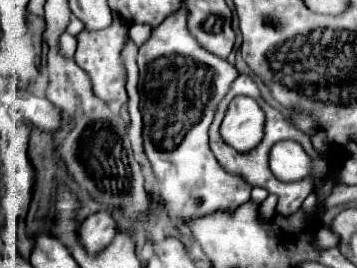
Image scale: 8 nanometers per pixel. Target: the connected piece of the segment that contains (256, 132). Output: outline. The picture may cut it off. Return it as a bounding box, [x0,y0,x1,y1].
[221,96,265,152]

